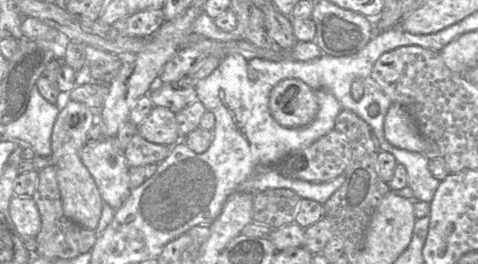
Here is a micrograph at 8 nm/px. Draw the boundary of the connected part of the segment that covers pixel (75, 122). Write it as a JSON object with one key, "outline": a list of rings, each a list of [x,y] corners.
{"outline":[[[69,100],[53,126],[51,148],[53,166],[56,167],[64,215],[78,225],[96,230],[103,207],[103,199],[90,172],[80,158],[80,152],[85,146],[88,131],[94,125],[90,108],[80,102]]]}

